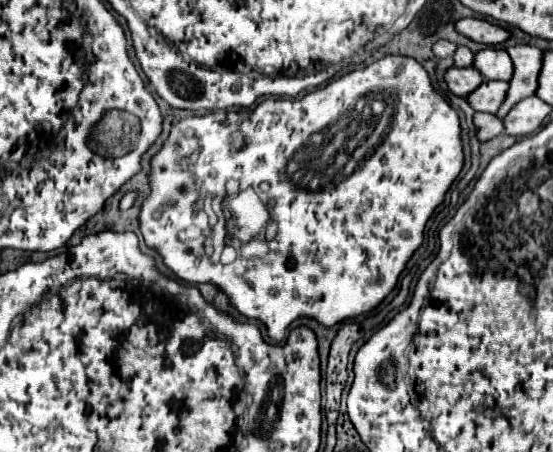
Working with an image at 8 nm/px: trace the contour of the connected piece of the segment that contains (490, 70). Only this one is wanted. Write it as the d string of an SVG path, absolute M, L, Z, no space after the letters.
M485 48L475 54L473 64L487 80L511 80L513 62L505 48Z

